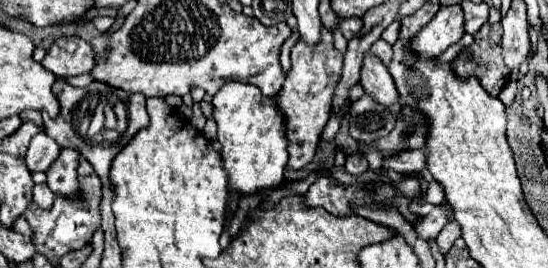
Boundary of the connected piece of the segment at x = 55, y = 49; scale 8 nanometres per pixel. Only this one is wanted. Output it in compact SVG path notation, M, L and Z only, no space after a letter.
M61 37L51 43L41 65L57 77L89 73L93 69L93 51L81 37Z

